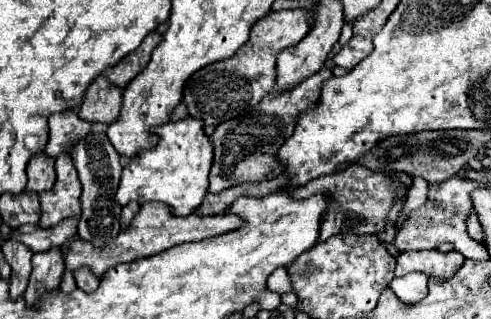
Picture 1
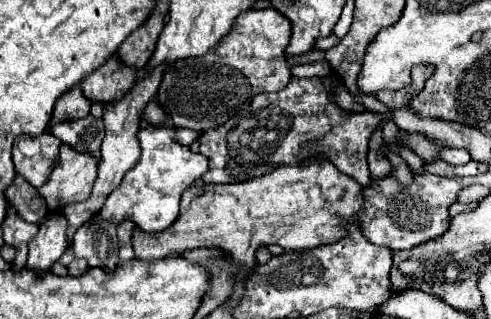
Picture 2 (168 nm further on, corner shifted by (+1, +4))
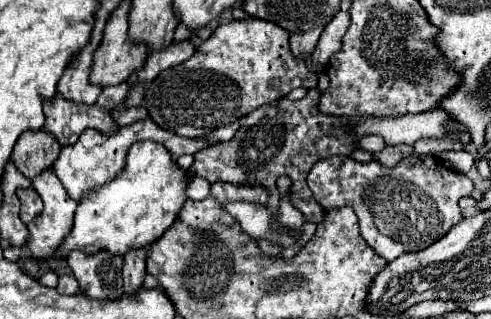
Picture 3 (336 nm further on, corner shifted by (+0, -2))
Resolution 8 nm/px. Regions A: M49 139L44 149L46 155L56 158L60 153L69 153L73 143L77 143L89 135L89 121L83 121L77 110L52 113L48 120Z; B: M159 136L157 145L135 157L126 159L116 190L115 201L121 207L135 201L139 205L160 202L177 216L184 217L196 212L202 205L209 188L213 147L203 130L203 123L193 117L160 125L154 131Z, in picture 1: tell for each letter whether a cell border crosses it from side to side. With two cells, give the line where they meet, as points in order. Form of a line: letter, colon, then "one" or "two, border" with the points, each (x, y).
A: one
B: one

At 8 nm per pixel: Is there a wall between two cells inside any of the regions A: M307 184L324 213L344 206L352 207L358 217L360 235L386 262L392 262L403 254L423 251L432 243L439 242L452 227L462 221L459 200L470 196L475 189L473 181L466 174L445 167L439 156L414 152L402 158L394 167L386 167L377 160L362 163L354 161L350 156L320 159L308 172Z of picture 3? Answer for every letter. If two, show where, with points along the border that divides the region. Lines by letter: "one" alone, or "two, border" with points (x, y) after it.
A: one

